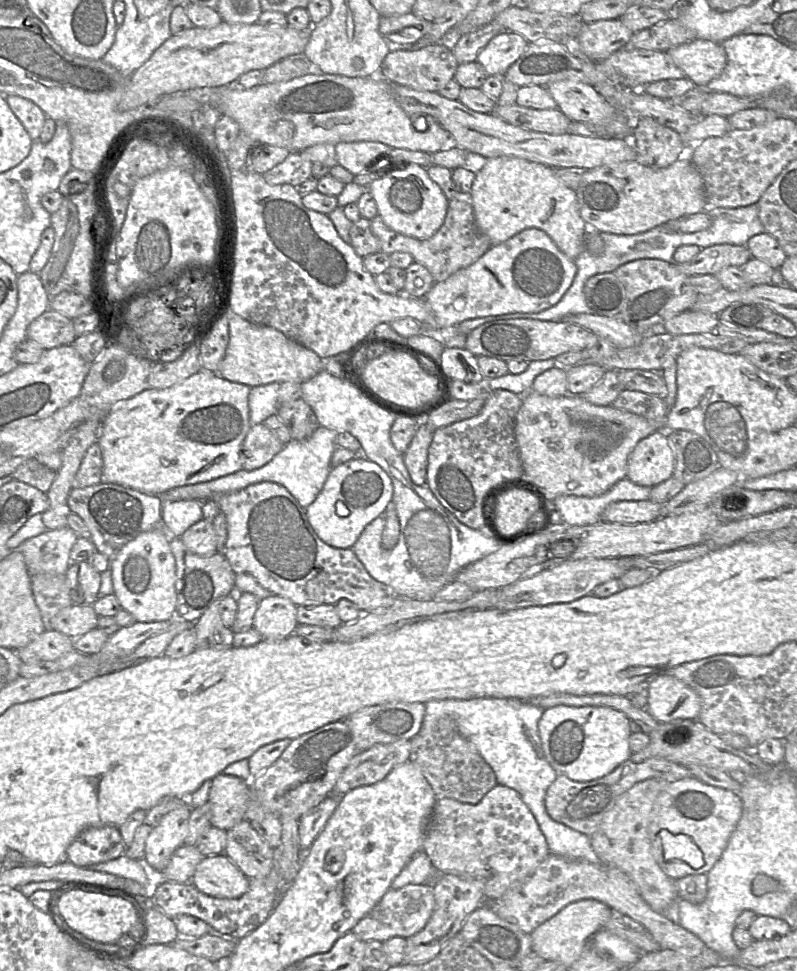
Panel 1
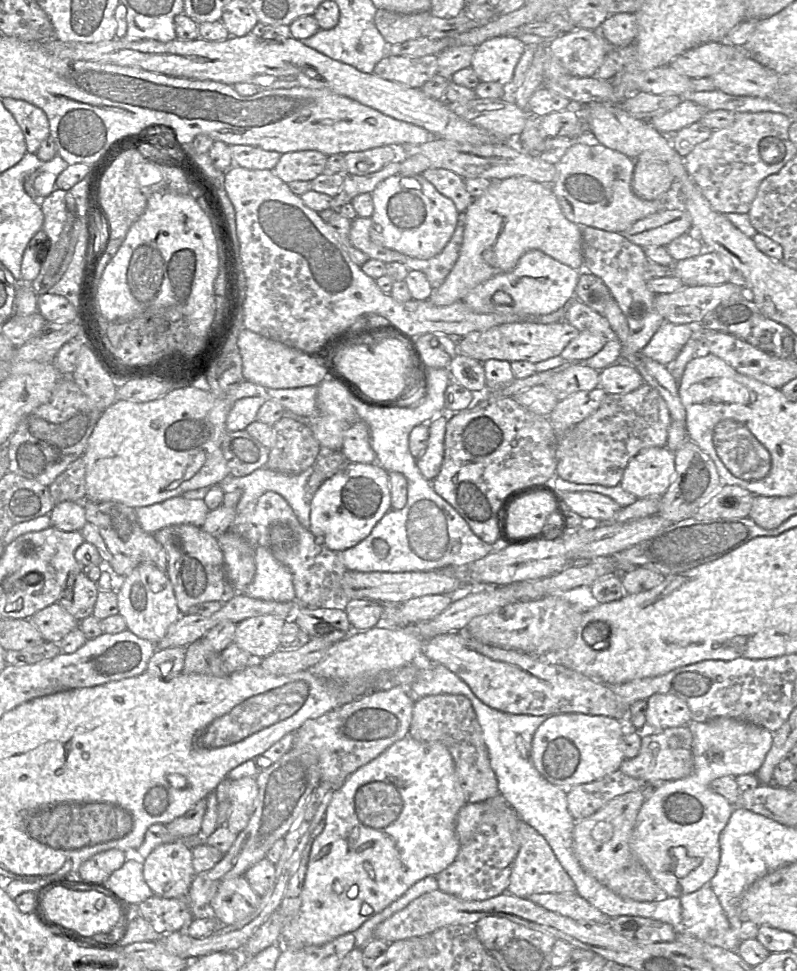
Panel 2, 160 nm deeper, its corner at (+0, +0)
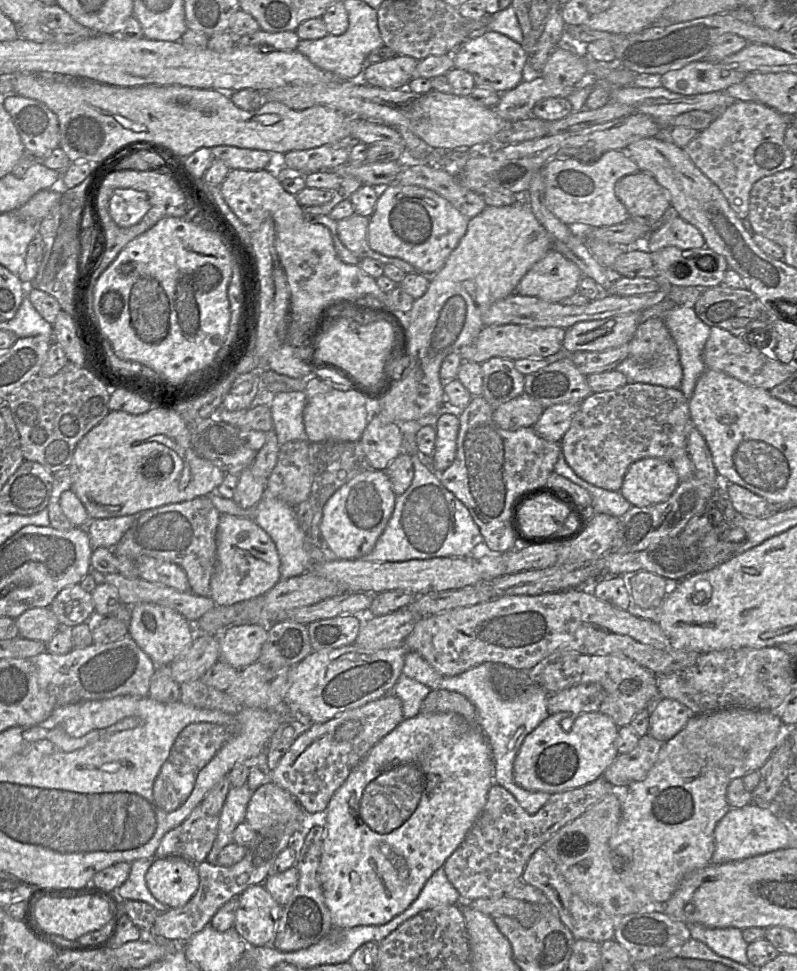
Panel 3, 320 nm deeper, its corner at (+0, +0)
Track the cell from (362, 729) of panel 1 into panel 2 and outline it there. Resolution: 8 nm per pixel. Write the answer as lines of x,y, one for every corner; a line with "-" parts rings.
405,687
376,690
318,718
307,720
295,732
292,748
315,757
320,782
342,785
354,771
408,735
414,703
411,692

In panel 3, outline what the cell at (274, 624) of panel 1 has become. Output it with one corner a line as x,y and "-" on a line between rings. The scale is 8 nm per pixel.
231,625
218,634
219,660
242,670
258,661
262,646
268,636
268,625

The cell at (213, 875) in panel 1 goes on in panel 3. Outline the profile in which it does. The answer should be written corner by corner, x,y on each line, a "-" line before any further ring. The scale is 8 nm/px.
263,883
253,884
238,895
239,905
235,914
233,928
248,945
272,945
282,906
266,890

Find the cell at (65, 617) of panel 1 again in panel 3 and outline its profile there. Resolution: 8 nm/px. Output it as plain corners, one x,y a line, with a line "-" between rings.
36,607
26,610
15,619
19,636
47,643
61,628
50,607

